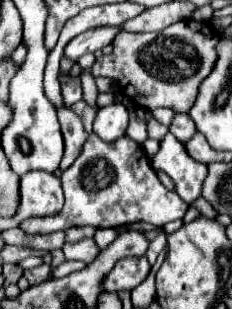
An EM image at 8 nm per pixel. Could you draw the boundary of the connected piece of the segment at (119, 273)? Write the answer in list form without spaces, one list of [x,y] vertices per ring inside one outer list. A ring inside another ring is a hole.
[[[145,256],[141,258],[123,258],[115,264],[115,268],[109,272],[109,276],[103,282],[103,290],[107,292],[119,292],[119,290],[133,290],[137,284],[141,284],[151,266]]]

